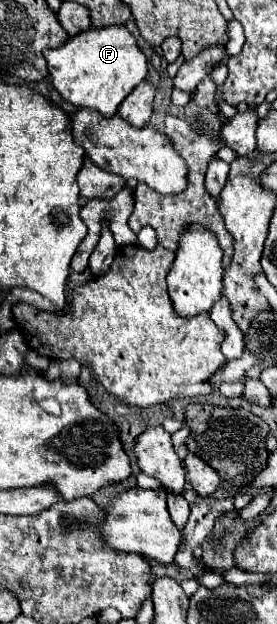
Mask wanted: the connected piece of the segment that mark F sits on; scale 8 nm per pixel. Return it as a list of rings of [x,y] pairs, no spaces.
[[[125,26],[89,28],[69,38],[61,48],[45,50],[43,56],[49,66],[51,82],[63,100],[79,108],[99,110],[103,116],[115,116],[121,102],[149,76],[147,58]]]

